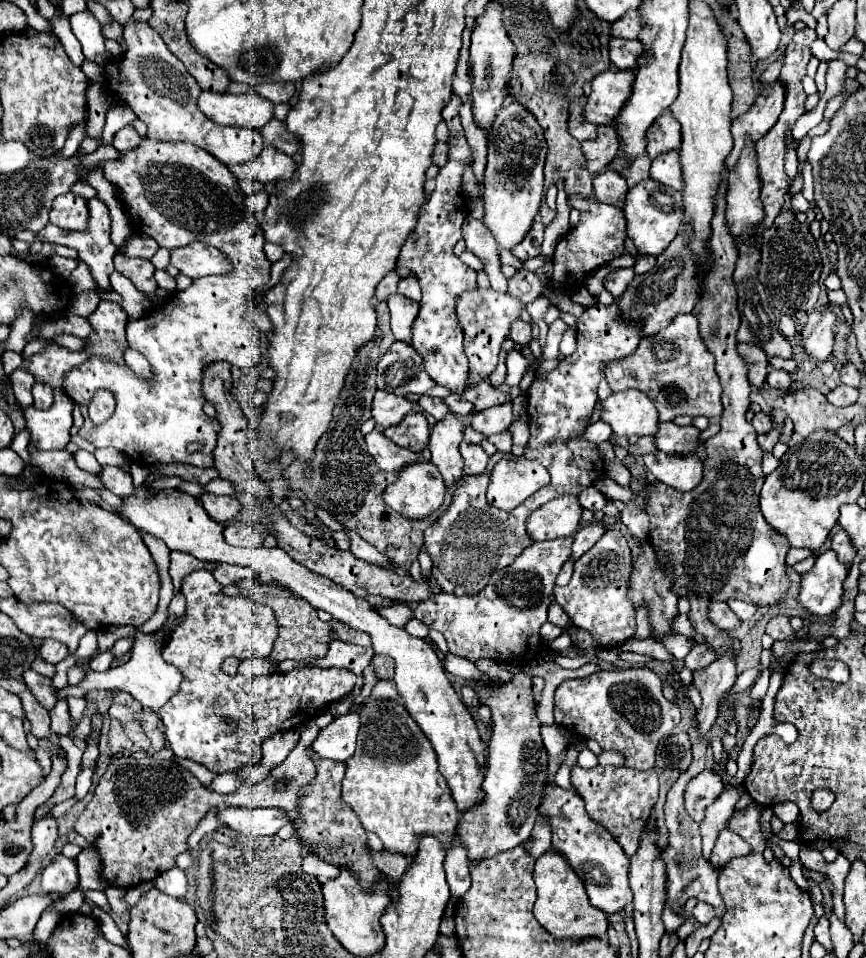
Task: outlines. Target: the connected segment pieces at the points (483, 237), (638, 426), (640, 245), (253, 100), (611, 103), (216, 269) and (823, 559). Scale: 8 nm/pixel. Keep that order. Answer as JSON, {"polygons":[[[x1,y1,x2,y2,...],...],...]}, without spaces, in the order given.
{"polygons":[[[468,216,464,222,462,234,466,240,466,248,484,260,484,266,486,266,484,272,490,278,490,286,498,292,506,292,508,280,500,272,500,256,496,252,496,242,494,242,494,236,490,234,490,230,480,220,474,220,472,216]],[[640,390,610,394,600,402,600,420,610,424,616,436,652,436,658,426,658,414,652,400]],[[652,178,642,180,628,190,624,216,626,216,626,234,628,238,632,238,638,252,658,256,666,250,666,246,676,238,680,230,680,192]],[[202,92,198,106,210,120,222,126,260,130,274,118,274,104,258,94]],[[606,70,592,80,592,92,582,110,584,120,592,124,612,124,612,118,624,106,632,92,634,72,630,70]],[[192,242,188,246,174,248,170,254,170,264,192,280,210,274,226,274,232,270,232,264,224,258,224,254,214,246,206,246,204,242]],[[832,550,820,554,810,572,802,574,796,602,812,616,830,616,842,604,842,582,848,568,838,562]]]}

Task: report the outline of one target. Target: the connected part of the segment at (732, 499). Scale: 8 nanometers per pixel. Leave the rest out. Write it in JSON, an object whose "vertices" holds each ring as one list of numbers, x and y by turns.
{"vertices":[[726,178,722,180,720,188,718,188,718,196,716,196,716,214,712,218,712,236,710,236,710,248,712,248,712,258,714,258,714,268,710,270,710,274,704,280,704,290,700,300,694,306,694,316,698,318,698,330,700,336,706,344,706,348,716,356,716,372,720,376,720,384,722,384,722,406,724,406,724,414,722,414,722,428,716,436,712,436,710,440,706,440,706,460,704,460,704,478,700,482,700,486,696,486,690,492,678,492,674,488,668,488,660,482,650,486,650,492,646,496,646,514,650,516,650,540,654,546,658,546,674,564,676,570,676,582,674,582,674,590,678,596,688,596,690,600,690,622,694,626,694,630,698,634,706,636,706,644,712,646,716,650,718,656,722,656,728,648,736,650,736,658,740,656,740,640,726,636,722,630,718,630,716,626,712,626,712,622,708,622,706,610,710,606,710,602,714,600,730,600,730,598,742,598,744,602,756,604,756,606,768,606,768,604,776,604,778,600,782,600,788,592,790,586,790,578,786,574,786,554,790,550,788,540,782,534,776,534,776,530,772,526,768,526,768,522,764,520,762,512,760,512,760,504,758,504,758,496,760,496,760,488,764,482,764,474,762,474,762,450,756,446,756,430,750,422,746,422,746,412,748,412,748,404,750,404,750,384,748,384,748,376,746,376,746,366,744,360,740,358,738,350,736,350,736,330,738,330,738,322,740,322,740,314,736,310,736,286,732,280,734,268,736,268,736,260,738,260,738,250,732,242,732,238,728,238,728,230,726,230,726,222,724,222,724,188,726,188]]}

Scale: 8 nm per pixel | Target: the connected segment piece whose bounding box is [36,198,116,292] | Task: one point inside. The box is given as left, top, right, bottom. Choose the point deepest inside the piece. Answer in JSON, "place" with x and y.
{"place":[95,249]}

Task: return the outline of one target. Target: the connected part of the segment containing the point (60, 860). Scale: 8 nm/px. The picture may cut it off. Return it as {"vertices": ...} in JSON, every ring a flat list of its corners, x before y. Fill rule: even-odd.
{"vertices":[[62,854,52,858,52,864,48,864,42,872,42,890,44,892,56,892,64,890,64,894,72,892,78,884,78,868,74,858,66,858]]}

